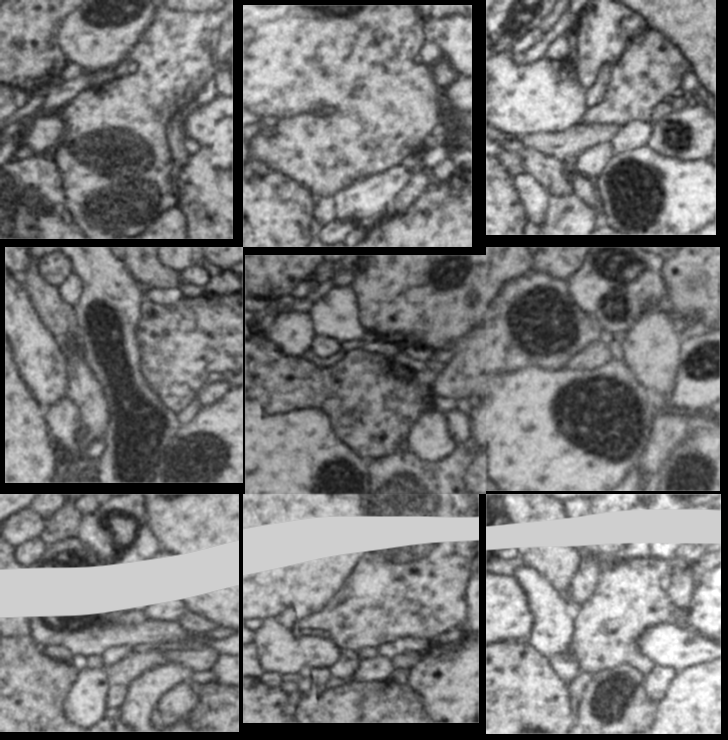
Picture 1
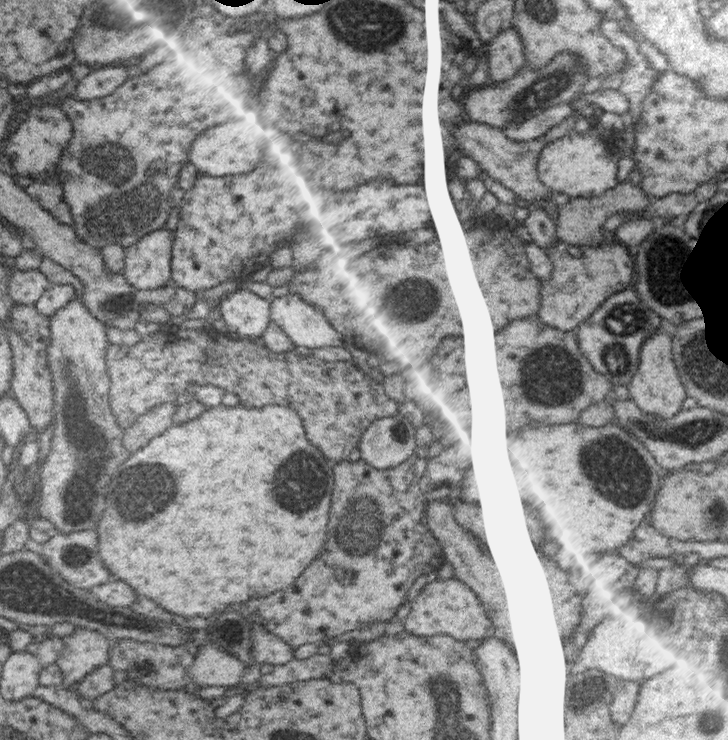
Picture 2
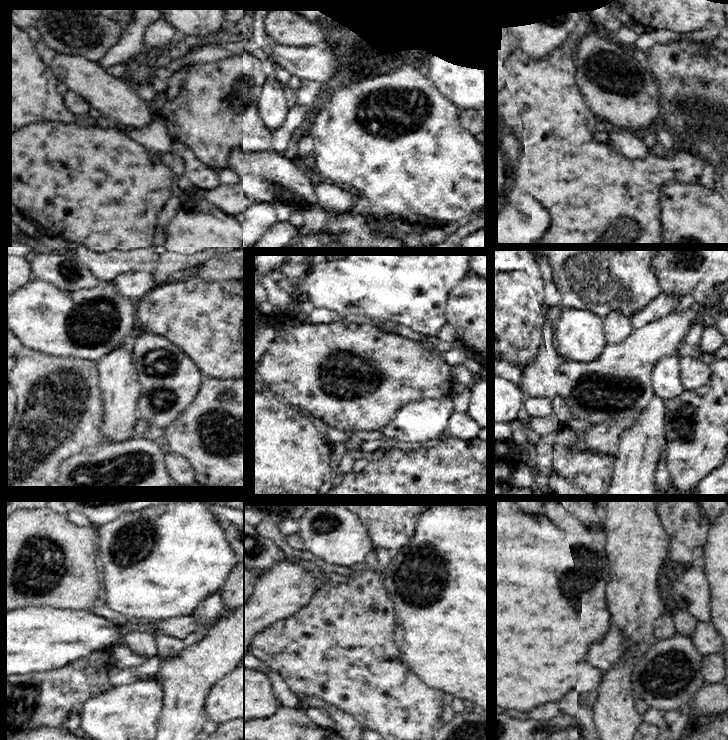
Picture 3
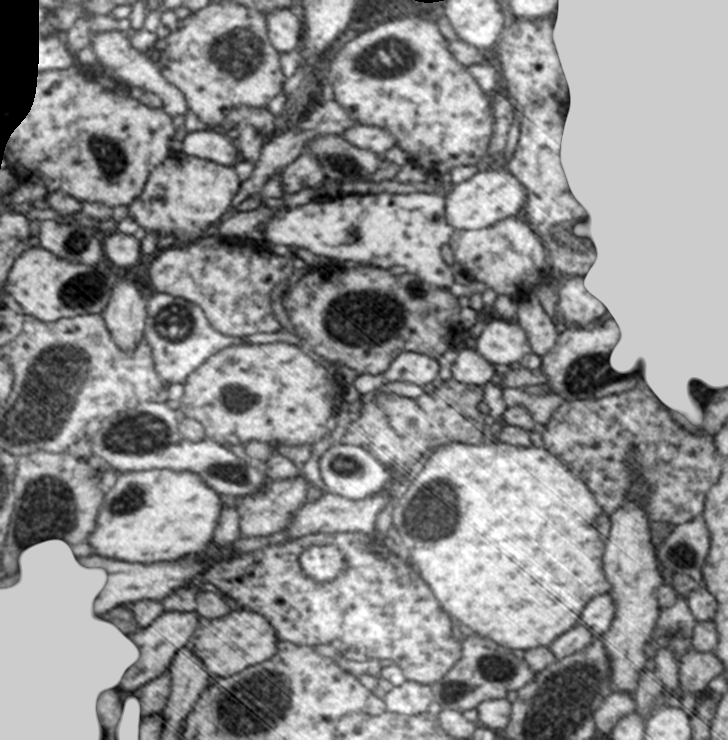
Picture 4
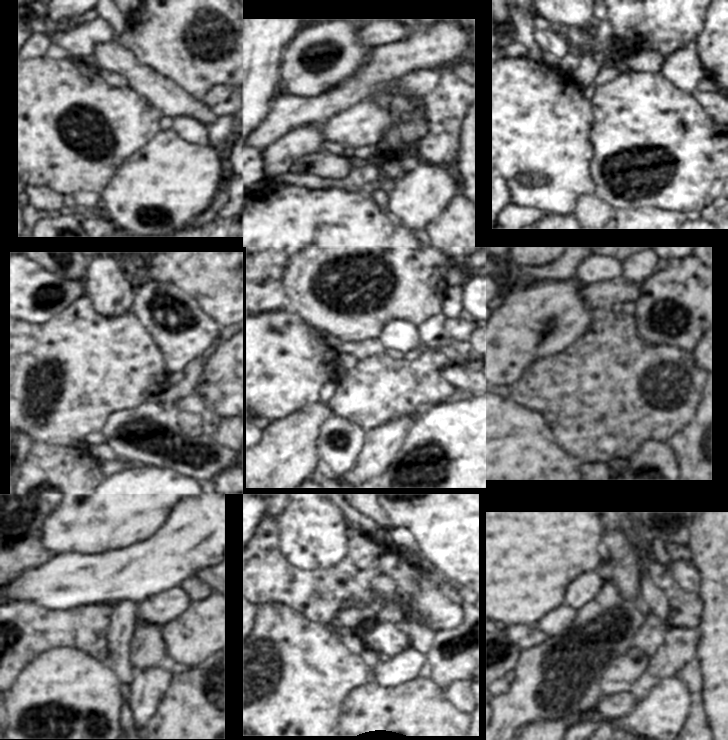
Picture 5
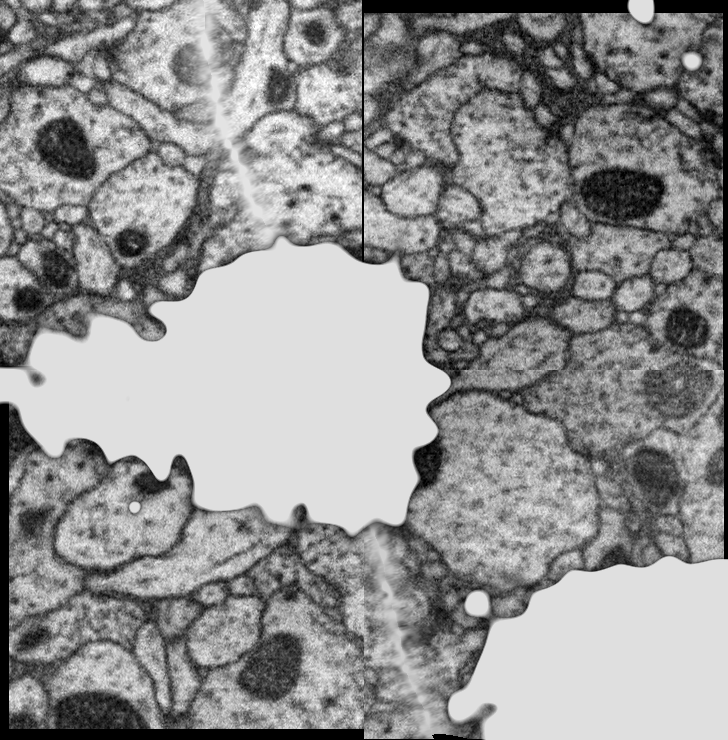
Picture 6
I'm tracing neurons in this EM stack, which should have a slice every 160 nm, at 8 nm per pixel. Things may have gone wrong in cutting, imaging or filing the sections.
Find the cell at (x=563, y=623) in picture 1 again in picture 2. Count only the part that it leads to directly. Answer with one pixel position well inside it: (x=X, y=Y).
(x=504, y=677)

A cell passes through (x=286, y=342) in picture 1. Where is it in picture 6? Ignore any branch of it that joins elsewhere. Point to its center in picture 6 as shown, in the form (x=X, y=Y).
(x=500, y=306)

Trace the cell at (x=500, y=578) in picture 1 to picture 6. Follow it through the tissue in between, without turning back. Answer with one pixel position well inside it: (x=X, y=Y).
(x=224, y=633)

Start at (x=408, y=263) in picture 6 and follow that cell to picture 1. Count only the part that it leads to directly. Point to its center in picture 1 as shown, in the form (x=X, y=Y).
(x=452, y=268)

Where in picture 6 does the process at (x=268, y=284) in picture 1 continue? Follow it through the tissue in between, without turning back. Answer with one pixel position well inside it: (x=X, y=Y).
(x=458, y=205)

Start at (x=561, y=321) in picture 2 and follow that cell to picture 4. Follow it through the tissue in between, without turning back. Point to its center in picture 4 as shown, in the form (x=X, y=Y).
(x=234, y=280)

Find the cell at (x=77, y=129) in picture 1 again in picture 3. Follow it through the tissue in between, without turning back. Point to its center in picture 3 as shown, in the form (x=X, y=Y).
(x=605, y=230)

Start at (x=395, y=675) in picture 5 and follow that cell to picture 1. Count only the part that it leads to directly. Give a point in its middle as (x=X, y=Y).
(x=316, y=651)

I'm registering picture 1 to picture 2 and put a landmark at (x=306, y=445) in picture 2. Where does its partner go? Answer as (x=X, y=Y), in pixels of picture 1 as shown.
(x=339, y=443)

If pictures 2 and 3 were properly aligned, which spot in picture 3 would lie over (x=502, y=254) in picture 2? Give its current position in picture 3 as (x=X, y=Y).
(x=273, y=325)

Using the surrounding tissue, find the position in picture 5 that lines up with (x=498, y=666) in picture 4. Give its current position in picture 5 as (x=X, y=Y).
(x=496, y=647)

